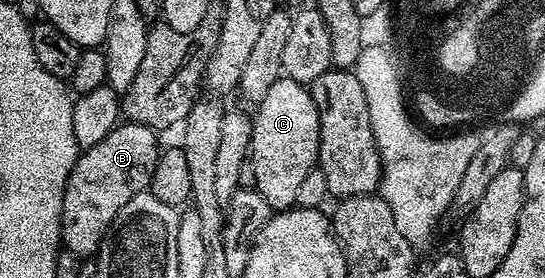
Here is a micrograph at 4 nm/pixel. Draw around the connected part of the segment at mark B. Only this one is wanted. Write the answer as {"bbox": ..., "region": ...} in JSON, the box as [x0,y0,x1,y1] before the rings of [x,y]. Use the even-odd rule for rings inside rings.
{"bbox":[62,123,160,258],"region":[[[119,123],[104,138],[104,142],[96,142],[96,146],[85,149],[72,166],[72,174],[68,174],[68,182],[64,190],[64,206],[62,207],[62,248],[76,254],[80,258],[90,258],[102,247],[102,242],[109,232],[116,214],[136,198],[136,194],[147,191],[152,178],[152,170],[156,170],[156,162],[160,151],[159,133],[143,124]]]}

